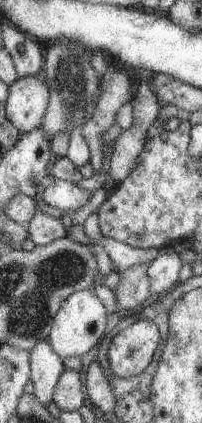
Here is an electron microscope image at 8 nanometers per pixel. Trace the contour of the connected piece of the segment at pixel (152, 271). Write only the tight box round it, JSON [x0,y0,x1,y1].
[148,254,183,295]

